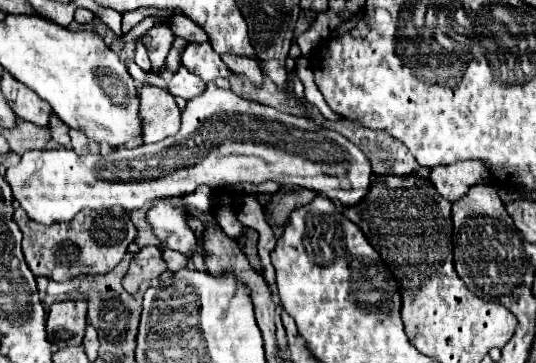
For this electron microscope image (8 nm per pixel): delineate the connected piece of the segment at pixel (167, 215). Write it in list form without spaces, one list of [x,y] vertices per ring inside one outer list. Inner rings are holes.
[[[156,200],[146,212],[146,222],[152,226],[162,248],[178,250],[192,258],[194,254],[202,254],[202,236],[196,236],[196,232],[188,226],[188,218],[188,210],[174,208],[164,200]]]

